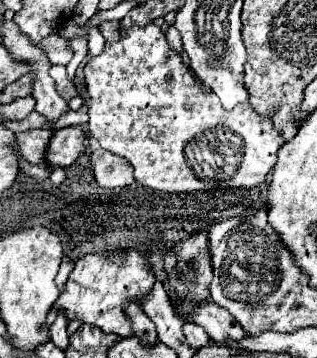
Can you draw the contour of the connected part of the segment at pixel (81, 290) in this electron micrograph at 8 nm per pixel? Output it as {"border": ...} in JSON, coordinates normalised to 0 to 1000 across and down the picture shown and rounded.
{"border":[[[407,696],[394,729],[382,729],[382,707],[363,707],[356,718],[331,718],[325,707],[281,707],[237,735],[180,835],[180,852],[205,869],[211,897],[243,891],[256,902],[300,908],[331,930],[413,941],[420,913],[394,863],[413,841],[445,846],[451,830],[464,830],[483,807],[483,791],[489,774],[470,751],[457,751],[457,718],[426,696]]]}

